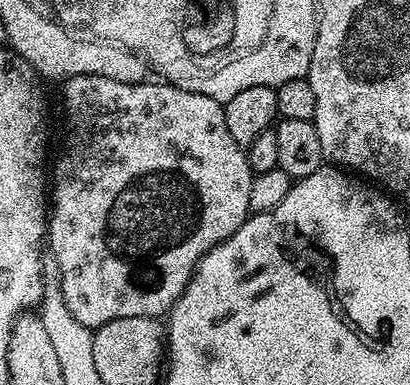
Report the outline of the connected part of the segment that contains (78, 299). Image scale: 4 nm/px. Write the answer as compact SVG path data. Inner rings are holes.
M97 74L86 76L71 76L61 85L62 88L62 108L66 111L66 133L62 136L62 153L52 160L52 199L48 204L48 248L54 251L53 267L58 269L58 279L62 286L64 294L64 302L68 302L68 310L72 310L72 318L76 318L76 322L80 322L84 326L88 326L91 330L96 330L101 324L107 324L113 320L120 318L128 318L129 316L153 316L162 318L169 313L170 308L180 298L180 294L186 289L186 283L189 282L191 274L194 272L195 266L200 262L200 258L204 254L208 254L208 250L212 250L220 242L224 242L232 234L236 234L236 230L240 230L240 226L245 222L246 217L251 215L249 208L249 194L252 187L255 173L250 171L250 163L246 157L246 153L242 147L236 142L236 138L232 138L232 134L228 131L228 122L226 121L226 109L223 101L213 100L199 92L189 92L187 88L178 87L174 82L159 82L160 84L133 84L130 80L117 80L114 74Z

